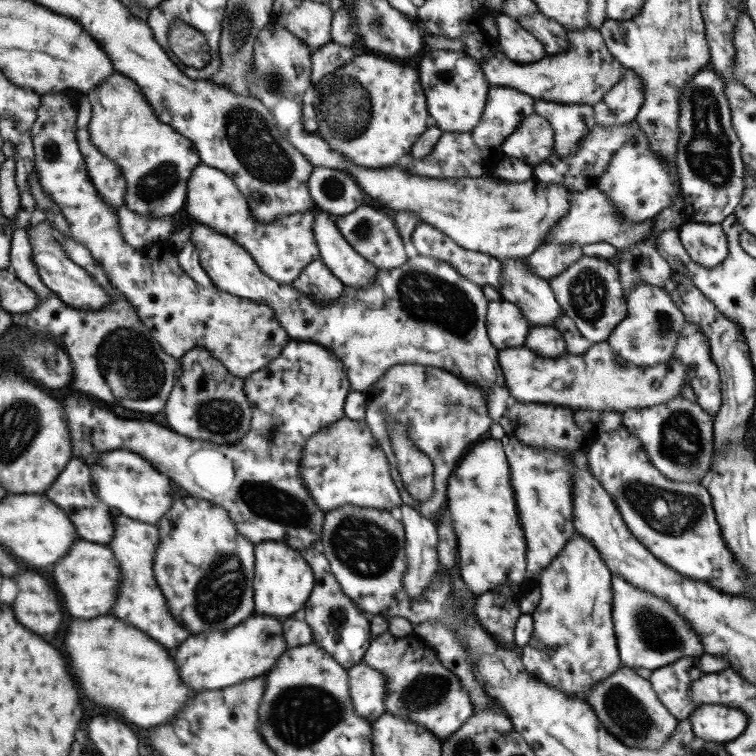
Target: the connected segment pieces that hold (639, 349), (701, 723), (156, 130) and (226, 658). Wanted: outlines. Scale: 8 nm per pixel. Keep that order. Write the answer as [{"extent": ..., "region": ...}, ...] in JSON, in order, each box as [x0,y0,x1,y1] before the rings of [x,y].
[{"extent":[606,282,686,367],"region":[[[640,282],[625,296],[626,316],[606,338],[610,350],[635,366],[649,367],[672,359],[675,343],[686,320],[663,288]]]},{"extent":[688,704,747,744],"region":[[[723,704],[699,705],[688,720],[693,737],[724,744],[737,738],[747,726],[747,717],[741,711]]]},{"extent":[85,71,200,216],"region":[[[114,71],[85,95],[91,111],[88,122],[89,140],[101,154],[113,161],[125,178],[125,208],[141,216],[173,216],[183,209],[189,176],[192,175],[193,168],[200,164],[193,143],[183,135],[177,134],[168,124],[163,124],[153,114],[151,105],[137,84],[122,74]]]},{"extent":[175,613,285,690],"region":[[[252,613],[229,630],[211,631],[187,638],[175,652],[177,672],[181,682],[191,690],[221,690],[225,686],[265,676],[285,651],[281,619]]]}]

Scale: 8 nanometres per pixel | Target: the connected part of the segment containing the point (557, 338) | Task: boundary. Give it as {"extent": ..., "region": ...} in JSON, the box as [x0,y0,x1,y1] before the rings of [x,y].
{"extent":[523,326,566,358],"region":[[[531,326],[524,340],[523,346],[536,352],[539,356],[553,358],[566,353],[566,346],[559,332],[554,326]]]}

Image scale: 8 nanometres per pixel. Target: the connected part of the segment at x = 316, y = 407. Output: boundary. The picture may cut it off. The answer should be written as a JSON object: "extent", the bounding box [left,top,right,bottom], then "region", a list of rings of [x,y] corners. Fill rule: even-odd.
{"extent":[59,341,350,549],"region":[[[309,341],[285,343],[279,356],[265,368],[252,372],[244,378],[244,393],[251,407],[249,430],[236,443],[215,445],[201,439],[190,439],[177,434],[171,429],[163,428],[153,422],[125,420],[111,414],[111,410],[97,406],[95,401],[79,393],[68,393],[59,400],[64,412],[71,442],[71,456],[79,459],[89,456],[91,452],[107,450],[131,450],[144,458],[157,472],[164,474],[170,482],[182,488],[188,496],[208,500],[224,508],[232,520],[237,534],[244,536],[251,544],[273,540],[303,549],[318,545],[324,513],[313,502],[300,477],[300,456],[305,440],[327,423],[344,417],[343,405],[350,391],[346,372],[342,362],[333,351]]]}

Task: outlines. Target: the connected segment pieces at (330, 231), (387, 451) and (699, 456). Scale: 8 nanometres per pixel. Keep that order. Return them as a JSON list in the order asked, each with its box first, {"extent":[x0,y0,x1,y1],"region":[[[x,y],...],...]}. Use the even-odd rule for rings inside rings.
[{"extent":[311,207,379,288],"region":[[[315,207],[311,224],[320,261],[344,286],[361,288],[371,284],[379,270],[349,247],[328,213]]]},{"extent":[361,364,492,519],"region":[[[396,364],[389,367],[375,384],[371,384],[361,393],[365,399],[363,419],[372,437],[384,452],[390,477],[397,487],[402,504],[415,508],[425,518],[436,519],[445,506],[446,482],[452,474],[453,467],[465,452],[486,437],[492,424],[487,414],[484,392],[442,368],[425,368],[420,364]],[[387,413],[391,413],[405,425],[406,435],[413,442],[413,446],[426,454],[432,462],[434,484],[432,496],[423,502],[411,498],[400,481],[391,443],[385,431]]]},{"extent":[621,395,712,482],"region":[[[677,395],[663,404],[621,412],[622,426],[639,439],[658,473],[673,482],[701,482],[712,463],[712,417],[696,402]]]}]

